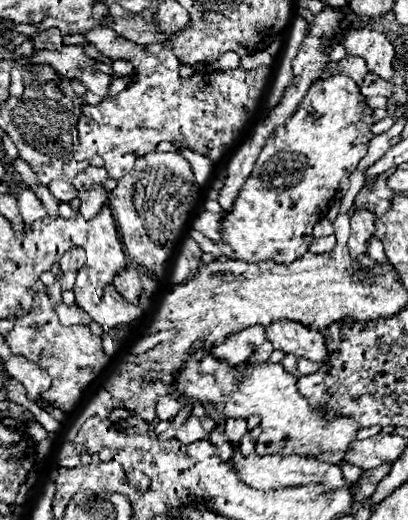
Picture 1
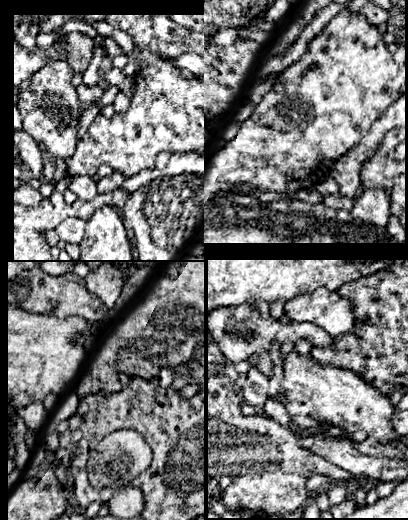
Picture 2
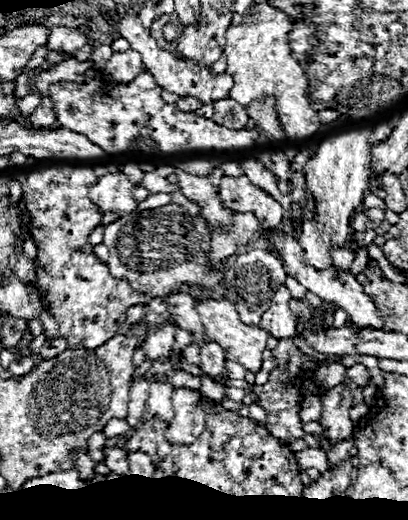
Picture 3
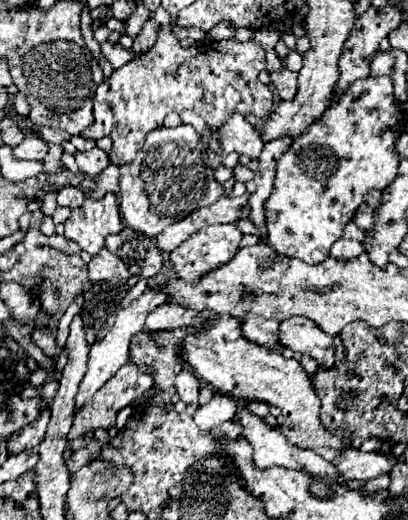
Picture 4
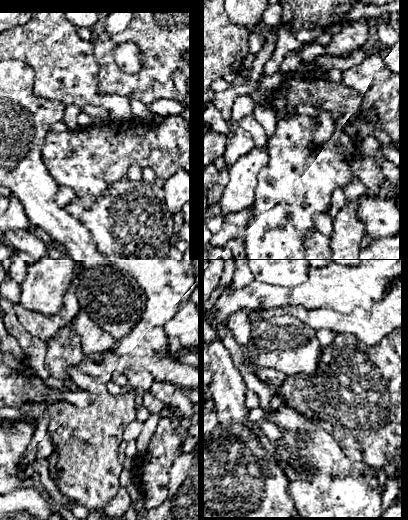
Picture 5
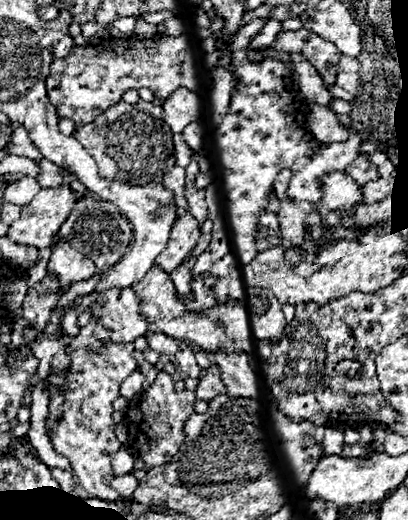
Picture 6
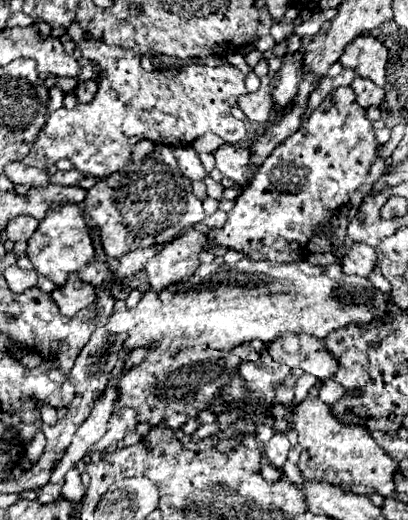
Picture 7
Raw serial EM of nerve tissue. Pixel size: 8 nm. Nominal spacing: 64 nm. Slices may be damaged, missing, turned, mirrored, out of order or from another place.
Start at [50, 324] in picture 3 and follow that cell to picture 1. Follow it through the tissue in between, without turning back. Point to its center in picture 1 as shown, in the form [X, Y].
[98, 82]

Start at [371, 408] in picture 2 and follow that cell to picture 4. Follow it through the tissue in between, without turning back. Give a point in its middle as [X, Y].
[222, 357]

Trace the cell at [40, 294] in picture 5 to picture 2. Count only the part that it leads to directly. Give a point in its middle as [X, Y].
[106, 245]

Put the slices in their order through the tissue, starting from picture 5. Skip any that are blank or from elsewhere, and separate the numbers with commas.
5, 6, 3, 4, 1, 7, 2

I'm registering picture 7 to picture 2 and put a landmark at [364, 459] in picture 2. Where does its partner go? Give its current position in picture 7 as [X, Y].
[376, 519]

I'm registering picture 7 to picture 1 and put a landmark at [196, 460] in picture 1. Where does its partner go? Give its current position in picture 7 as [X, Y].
[234, 477]

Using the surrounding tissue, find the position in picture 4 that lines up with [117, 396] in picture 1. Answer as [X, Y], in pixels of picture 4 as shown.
[138, 374]

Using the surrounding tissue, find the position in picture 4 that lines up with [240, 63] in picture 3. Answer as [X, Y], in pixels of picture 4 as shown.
[391, 278]

